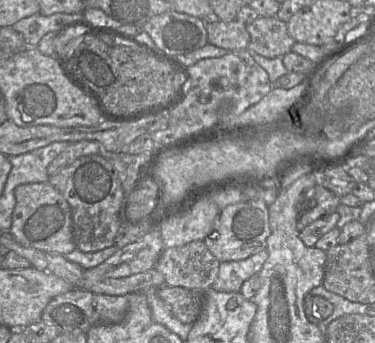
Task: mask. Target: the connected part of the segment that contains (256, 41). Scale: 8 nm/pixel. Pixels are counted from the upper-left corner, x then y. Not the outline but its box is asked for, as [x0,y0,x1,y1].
[246,16,296,59]

